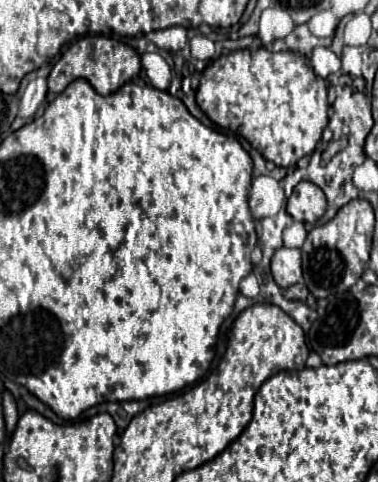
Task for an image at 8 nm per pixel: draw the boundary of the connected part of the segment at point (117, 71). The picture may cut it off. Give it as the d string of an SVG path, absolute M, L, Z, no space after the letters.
M83 37L75 43L75 47L71 47L67 53L63 53L63 57L53 65L49 77L47 77L47 85L49 91L59 95L71 81L75 79L87 79L93 89L101 95L109 95L111 91L117 91L123 83L131 81L137 73L141 71L141 63L139 63L139 55L133 47L123 45L119 41L113 41L109 37Z

